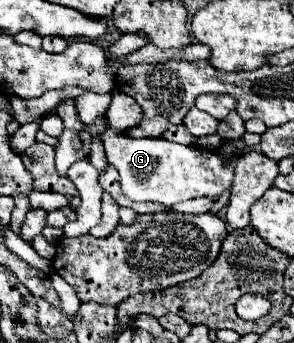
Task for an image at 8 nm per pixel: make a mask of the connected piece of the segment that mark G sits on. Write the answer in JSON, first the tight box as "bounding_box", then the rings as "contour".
{"bounding_box":[104,129,238,207],"contour":[[[112,129],[104,133],[104,145],[108,163],[120,173],[122,193],[132,201],[154,201],[166,207],[194,197],[216,201],[230,189],[238,163],[238,149],[228,145],[222,145],[220,149],[202,149],[166,139],[132,139]]]}

